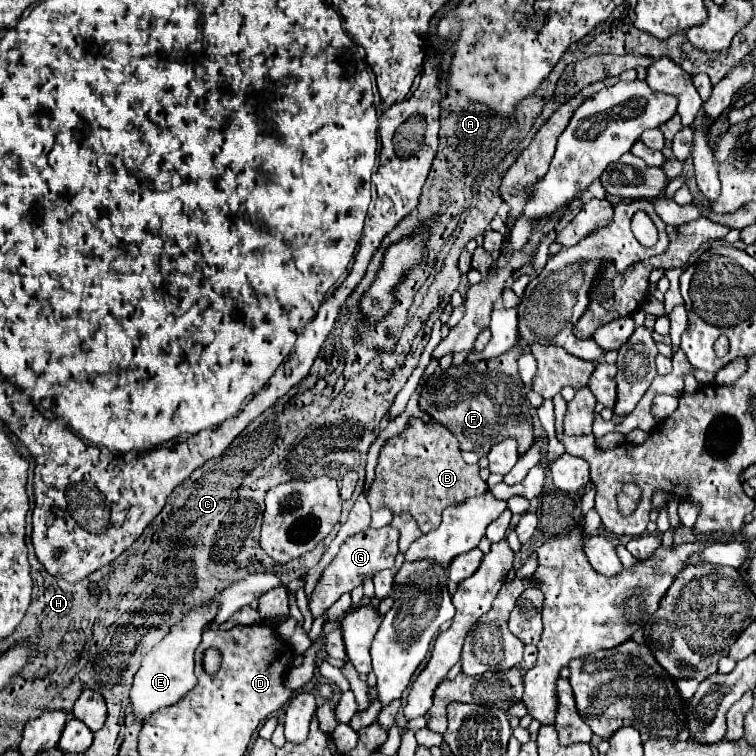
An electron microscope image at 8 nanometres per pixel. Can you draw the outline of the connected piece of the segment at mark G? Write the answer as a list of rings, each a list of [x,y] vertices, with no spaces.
[[[384,526],[380,530],[368,528],[360,534],[354,534],[350,538],[346,538],[340,546],[340,552],[336,554],[336,558],[330,562],[330,566],[322,572],[322,578],[318,580],[316,588],[312,590],[310,598],[308,598],[308,608],[312,612],[314,618],[324,616],[324,612],[344,594],[344,592],[352,592],[356,586],[360,586],[366,578],[372,578],[376,572],[384,570],[384,568],[394,568],[394,558],[398,554],[398,530],[392,526]]]

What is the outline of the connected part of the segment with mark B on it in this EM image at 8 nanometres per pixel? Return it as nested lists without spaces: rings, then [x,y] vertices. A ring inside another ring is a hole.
[[[410,418],[406,428],[388,438],[380,450],[376,478],[368,492],[368,504],[372,510],[390,508],[394,514],[410,512],[422,532],[430,532],[440,524],[442,510],[452,504],[460,504],[470,496],[484,494],[486,482],[478,476],[478,466],[468,466],[462,460],[456,436],[438,422],[424,422],[422,418]]]

